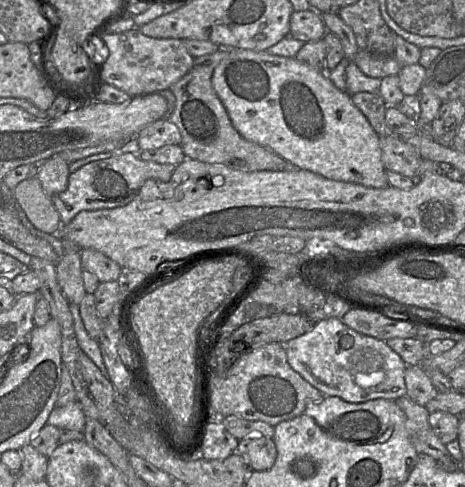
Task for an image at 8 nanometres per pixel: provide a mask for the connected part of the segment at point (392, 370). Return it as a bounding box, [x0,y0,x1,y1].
[281,318,407,403]

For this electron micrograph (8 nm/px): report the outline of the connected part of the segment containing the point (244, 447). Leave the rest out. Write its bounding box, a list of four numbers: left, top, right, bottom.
[237,435,277,471]

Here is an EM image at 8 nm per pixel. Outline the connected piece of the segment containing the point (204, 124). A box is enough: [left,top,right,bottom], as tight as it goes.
[169,47,294,172]

